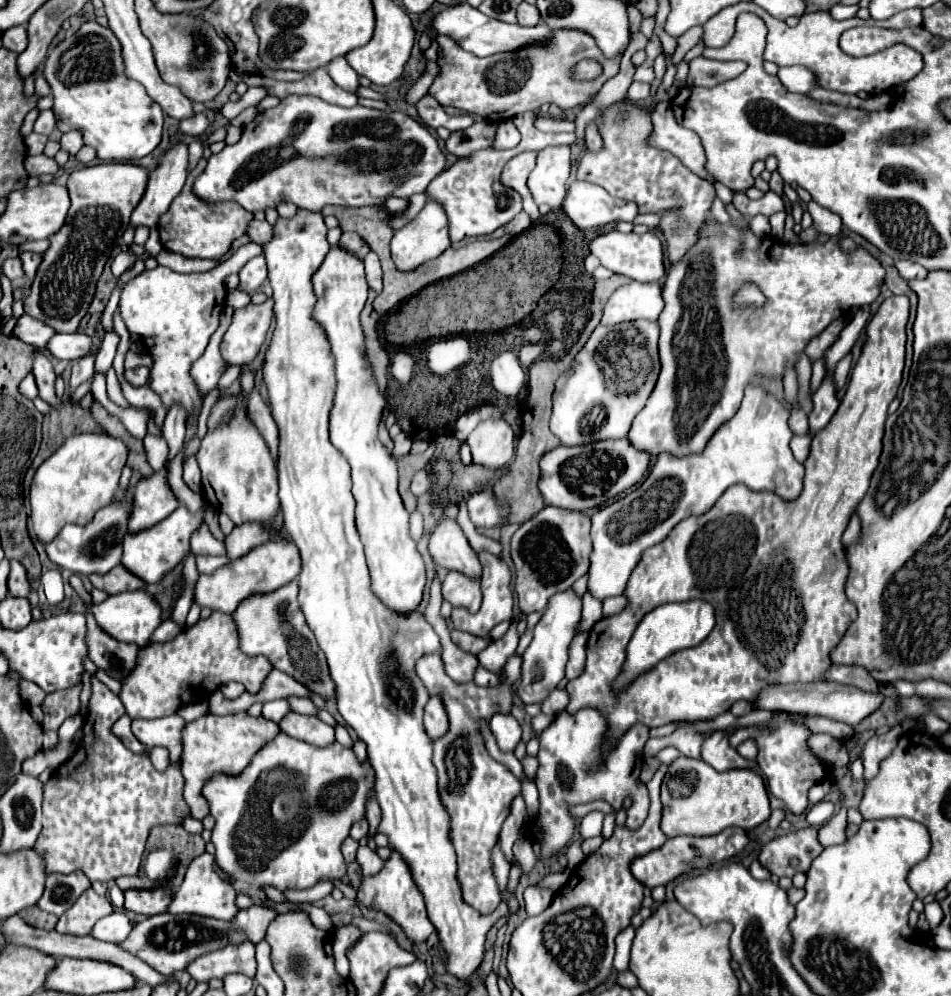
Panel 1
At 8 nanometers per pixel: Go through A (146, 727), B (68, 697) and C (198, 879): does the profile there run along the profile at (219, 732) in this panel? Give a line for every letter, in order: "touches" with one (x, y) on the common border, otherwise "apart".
A: touches (182, 743)
B: apart
C: apart

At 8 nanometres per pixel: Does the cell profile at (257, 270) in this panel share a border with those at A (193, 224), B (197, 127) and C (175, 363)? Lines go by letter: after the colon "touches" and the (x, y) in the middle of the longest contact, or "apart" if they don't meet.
A: apart
B: apart
C: touches (248, 260)

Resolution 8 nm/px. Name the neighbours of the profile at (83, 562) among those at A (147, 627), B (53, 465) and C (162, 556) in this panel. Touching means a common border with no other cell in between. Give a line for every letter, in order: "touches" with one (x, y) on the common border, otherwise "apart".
A: apart
B: touches (79, 524)
C: touches (121, 546)

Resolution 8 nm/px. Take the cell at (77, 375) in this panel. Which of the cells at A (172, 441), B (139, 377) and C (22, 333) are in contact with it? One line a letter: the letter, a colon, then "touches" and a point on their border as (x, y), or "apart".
A: apart
B: apart
C: apart

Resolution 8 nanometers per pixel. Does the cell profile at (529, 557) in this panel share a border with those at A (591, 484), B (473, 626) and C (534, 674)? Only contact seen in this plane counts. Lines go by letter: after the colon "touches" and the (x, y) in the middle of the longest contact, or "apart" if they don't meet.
A: touches (564, 508)
B: touches (513, 588)
C: touches (553, 596)

